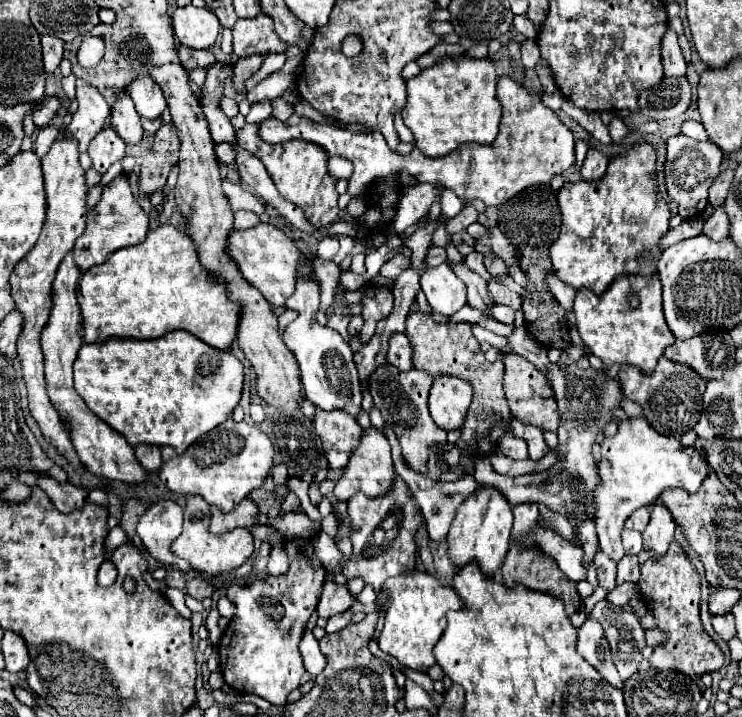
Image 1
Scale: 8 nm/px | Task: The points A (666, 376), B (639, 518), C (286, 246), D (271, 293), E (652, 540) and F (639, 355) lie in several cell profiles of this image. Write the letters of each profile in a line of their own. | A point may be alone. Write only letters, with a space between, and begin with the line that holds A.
A
B
C D
E
F

